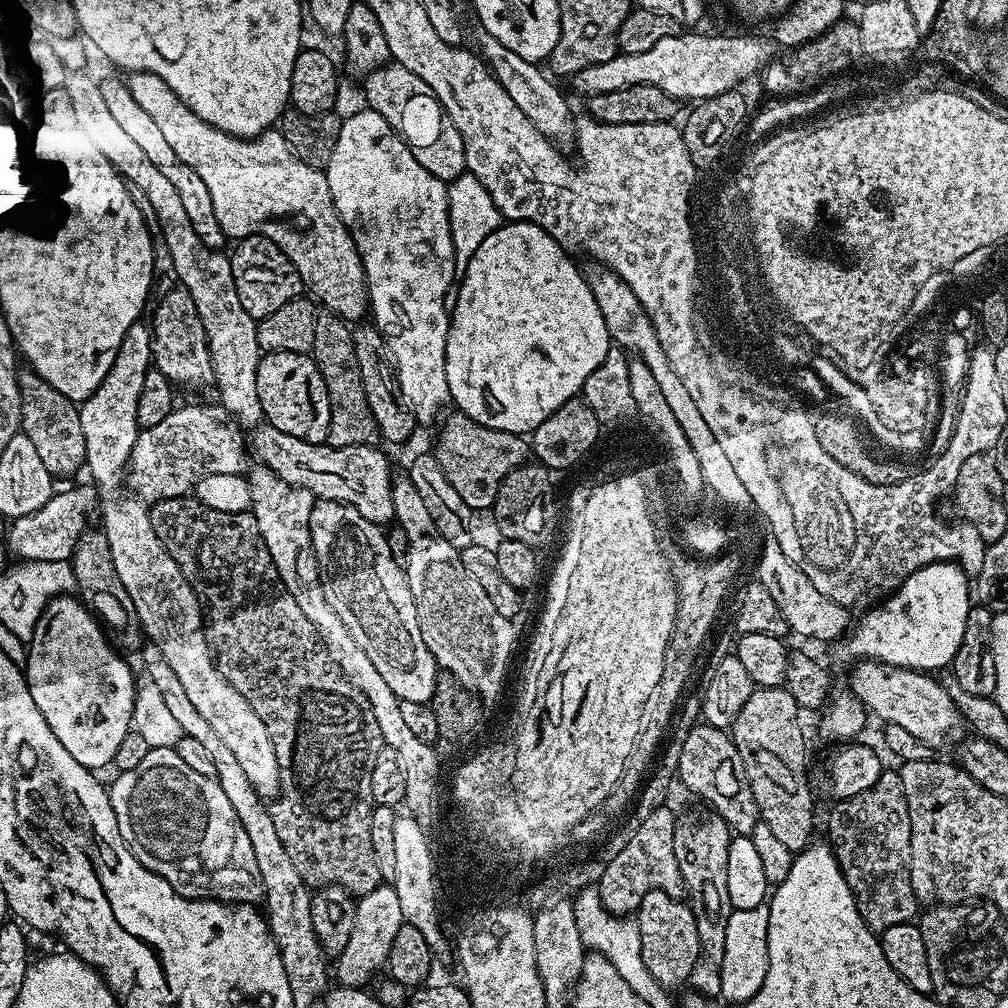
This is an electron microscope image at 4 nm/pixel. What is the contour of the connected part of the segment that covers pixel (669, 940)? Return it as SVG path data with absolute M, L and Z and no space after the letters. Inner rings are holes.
M655 888L641 898L634 923L638 926L638 934L642 938L642 962L646 962L646 970L654 978L654 982L669 990L675 990L679 984L687 985L688 976L702 959L698 925L694 922L691 907L683 899Z

